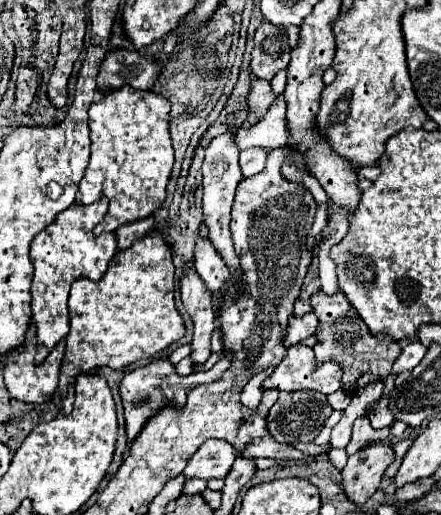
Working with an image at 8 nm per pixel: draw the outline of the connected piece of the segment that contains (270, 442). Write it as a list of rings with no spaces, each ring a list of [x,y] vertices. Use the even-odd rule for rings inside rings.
[[[266,435],[266,437],[252,441],[250,445],[246,445],[246,449],[242,449],[236,457],[252,457],[252,459],[270,457],[270,459],[276,459],[276,461],[286,461],[286,459],[308,459],[308,457],[314,457],[314,455],[302,453],[302,451],[294,449],[292,445],[278,443],[272,435]]]

